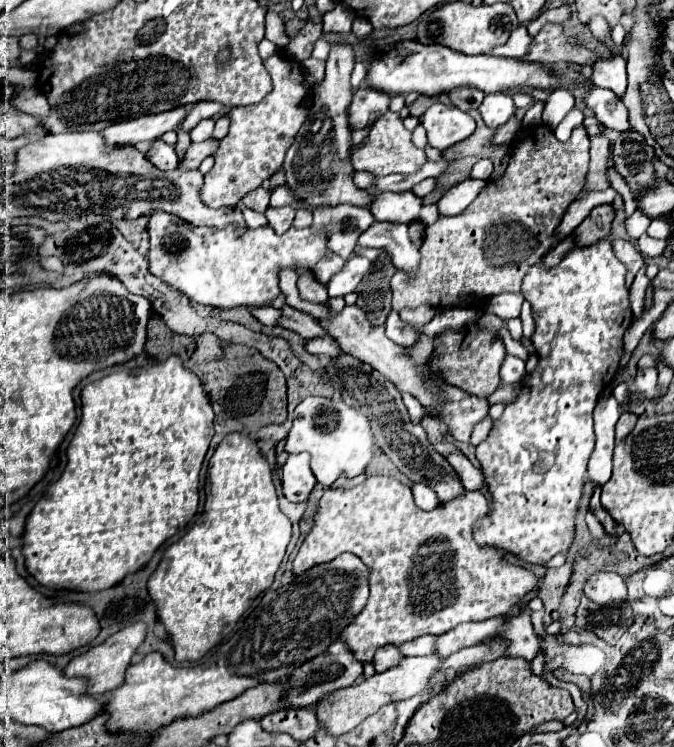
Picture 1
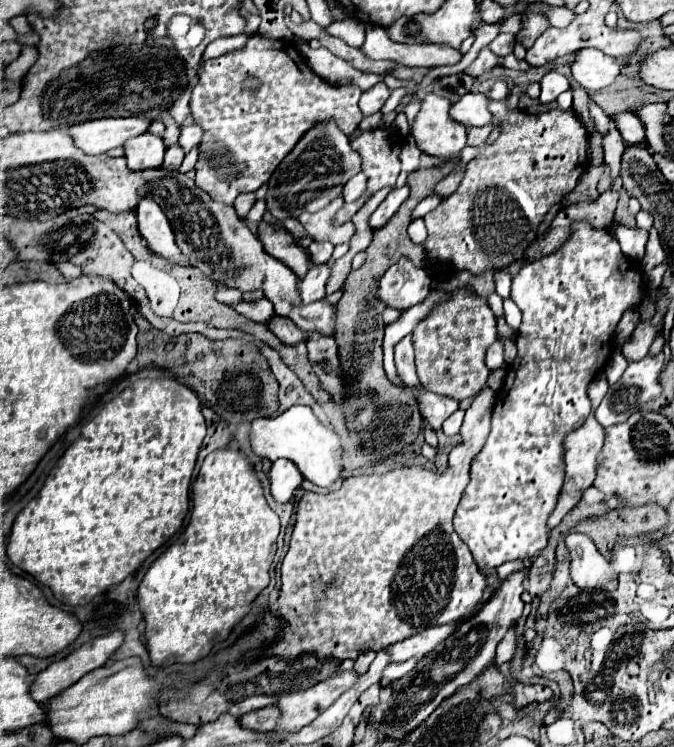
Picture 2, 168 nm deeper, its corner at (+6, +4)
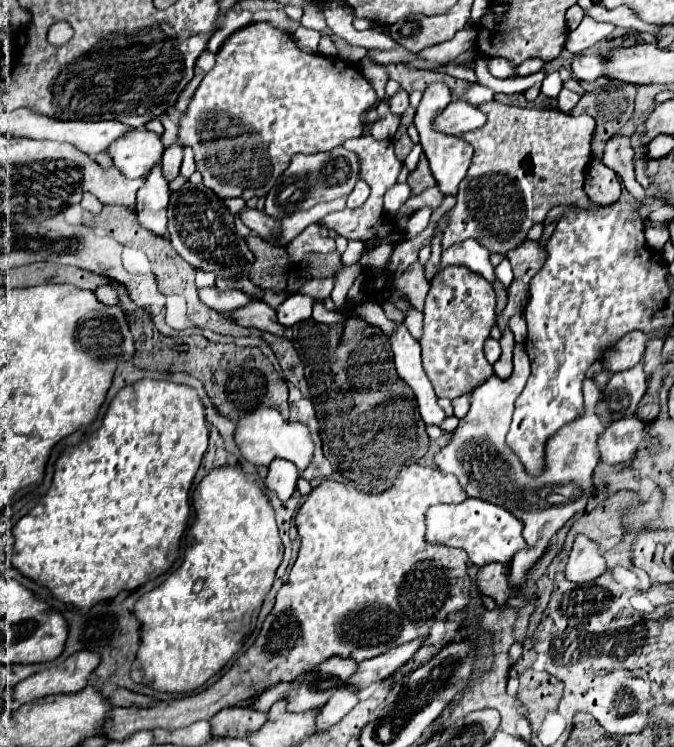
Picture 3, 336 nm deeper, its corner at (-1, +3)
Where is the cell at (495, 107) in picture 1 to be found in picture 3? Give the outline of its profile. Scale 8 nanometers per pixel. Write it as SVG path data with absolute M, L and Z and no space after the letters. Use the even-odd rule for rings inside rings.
M456 98L444 108L444 112L440 112L434 118L432 128L436 132L448 134L448 136L462 136L464 132L476 130L484 124L486 124L486 116L482 112L478 112L476 106L464 104L464 100Z

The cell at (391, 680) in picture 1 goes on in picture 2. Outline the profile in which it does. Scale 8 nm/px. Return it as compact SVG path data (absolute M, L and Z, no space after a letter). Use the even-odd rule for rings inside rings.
M343 671L317 683L311 691L301 691L299 695L285 695L279 699L277 707L283 711L283 719L275 731L299 731L301 727L313 723L331 703L335 703L345 691L349 691L359 681L359 673Z

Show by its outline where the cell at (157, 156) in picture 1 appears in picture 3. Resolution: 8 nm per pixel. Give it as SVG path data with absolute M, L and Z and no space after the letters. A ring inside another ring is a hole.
M136 128L126 132L120 140L114 140L106 152L126 178L144 178L150 168L162 160L164 146L158 134Z

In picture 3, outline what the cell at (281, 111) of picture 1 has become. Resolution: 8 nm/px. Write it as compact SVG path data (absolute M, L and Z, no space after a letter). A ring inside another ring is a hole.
M252 22L234 32L218 50L214 68L202 78L186 112L180 116L178 142L194 150L196 170L202 174L206 188L220 198L238 198L246 190L248 200L258 196L260 186L262 196L266 196L294 154L326 152L348 138L362 136L362 116L376 102L376 92L362 76L360 66L340 58L302 52L288 32L268 22Z

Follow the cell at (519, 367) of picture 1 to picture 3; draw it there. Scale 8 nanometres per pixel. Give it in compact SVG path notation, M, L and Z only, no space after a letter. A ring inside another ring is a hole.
M488 338L484 344L484 354L486 354L486 360L494 364L500 358L500 344L494 338Z

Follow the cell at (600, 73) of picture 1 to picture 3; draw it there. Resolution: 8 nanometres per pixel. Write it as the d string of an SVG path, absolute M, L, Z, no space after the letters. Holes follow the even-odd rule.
M582 54L582 56L576 56L572 60L572 74L578 80L584 80L584 82L600 80L602 78L602 68L606 68L606 66L604 66L604 60L598 58L598 56Z

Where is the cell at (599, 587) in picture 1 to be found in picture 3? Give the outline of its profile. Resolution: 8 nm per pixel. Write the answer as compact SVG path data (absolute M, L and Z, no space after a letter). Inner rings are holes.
M578 536L568 556L568 562L566 562L564 578L576 584L582 584L582 582L594 580L602 572L606 572L606 562L598 546L586 536Z

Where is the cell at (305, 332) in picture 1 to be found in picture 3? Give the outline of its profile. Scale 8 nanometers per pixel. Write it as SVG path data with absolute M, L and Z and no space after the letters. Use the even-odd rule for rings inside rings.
M218 286L200 288L198 296L200 296L200 300L206 306L210 306L212 310L216 310L220 314L238 310L238 308L246 306L248 302L252 302L252 298L248 294L244 294L244 292L238 292L238 290L220 290Z

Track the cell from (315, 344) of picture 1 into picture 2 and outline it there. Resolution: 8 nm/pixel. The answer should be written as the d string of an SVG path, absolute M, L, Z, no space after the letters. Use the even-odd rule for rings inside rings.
M275 315L275 319L271 321L271 327L269 327L285 345L299 345L299 343L305 343L305 333L295 325L291 323L291 319L287 317L279 317Z

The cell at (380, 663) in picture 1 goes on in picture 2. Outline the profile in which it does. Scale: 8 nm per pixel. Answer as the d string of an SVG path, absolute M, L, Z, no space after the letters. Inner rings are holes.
M363 651L359 657L357 657L357 661L355 661L355 671L359 671L361 675L369 669L369 665L373 663L373 659L375 659L375 651Z

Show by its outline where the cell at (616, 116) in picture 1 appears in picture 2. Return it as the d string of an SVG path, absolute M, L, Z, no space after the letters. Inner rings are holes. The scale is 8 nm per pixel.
M621 111L617 115L613 115L613 123L619 129L621 137L625 139L625 143L641 143L645 139L643 133L643 125L641 121L635 117L635 113L629 111Z

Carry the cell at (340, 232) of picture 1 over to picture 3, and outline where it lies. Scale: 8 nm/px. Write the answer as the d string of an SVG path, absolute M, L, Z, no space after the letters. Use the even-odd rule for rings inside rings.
M338 198L338 200L332 200L332 202L322 202L322 204L316 204L314 208L310 210L300 210L300 212L294 212L292 216L286 216L280 220L280 226L278 226L278 238L280 238L280 246L286 248L308 224L316 224L320 222L326 214L334 212L334 210L342 210L346 206L346 198Z

